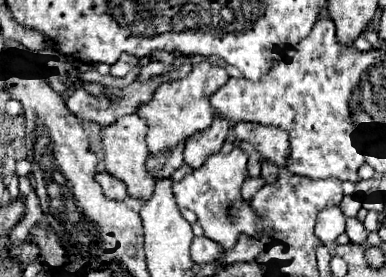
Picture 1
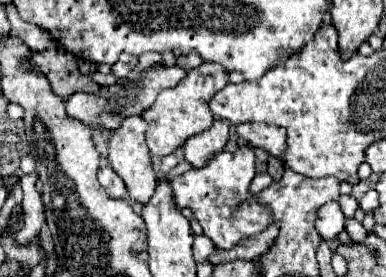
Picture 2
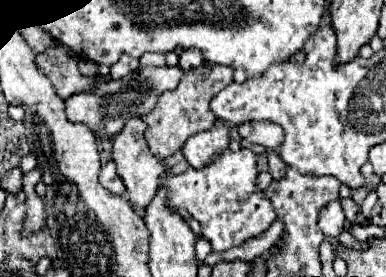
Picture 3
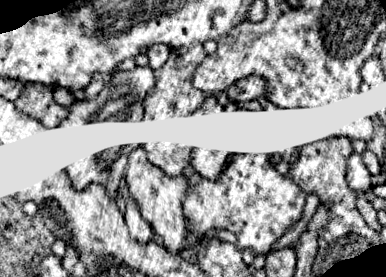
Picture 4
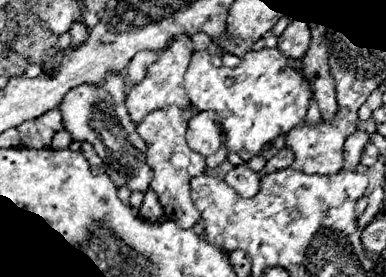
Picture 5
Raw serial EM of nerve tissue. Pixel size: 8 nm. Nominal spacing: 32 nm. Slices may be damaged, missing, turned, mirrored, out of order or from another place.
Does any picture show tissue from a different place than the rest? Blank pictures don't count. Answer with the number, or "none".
none

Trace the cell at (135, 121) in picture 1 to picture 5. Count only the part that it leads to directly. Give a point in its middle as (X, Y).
(162, 85)

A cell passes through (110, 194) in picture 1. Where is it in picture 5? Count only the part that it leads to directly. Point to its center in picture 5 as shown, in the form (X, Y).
(137, 69)

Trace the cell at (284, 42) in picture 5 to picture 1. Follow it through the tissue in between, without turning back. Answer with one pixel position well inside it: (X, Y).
(245, 276)

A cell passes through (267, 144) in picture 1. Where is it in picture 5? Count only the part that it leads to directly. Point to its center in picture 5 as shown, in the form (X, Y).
(245, 181)

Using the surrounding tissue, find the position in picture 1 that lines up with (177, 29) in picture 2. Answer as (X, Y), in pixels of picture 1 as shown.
(179, 29)

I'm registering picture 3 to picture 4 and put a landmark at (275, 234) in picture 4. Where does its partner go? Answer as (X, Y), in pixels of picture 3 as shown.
(235, 242)

